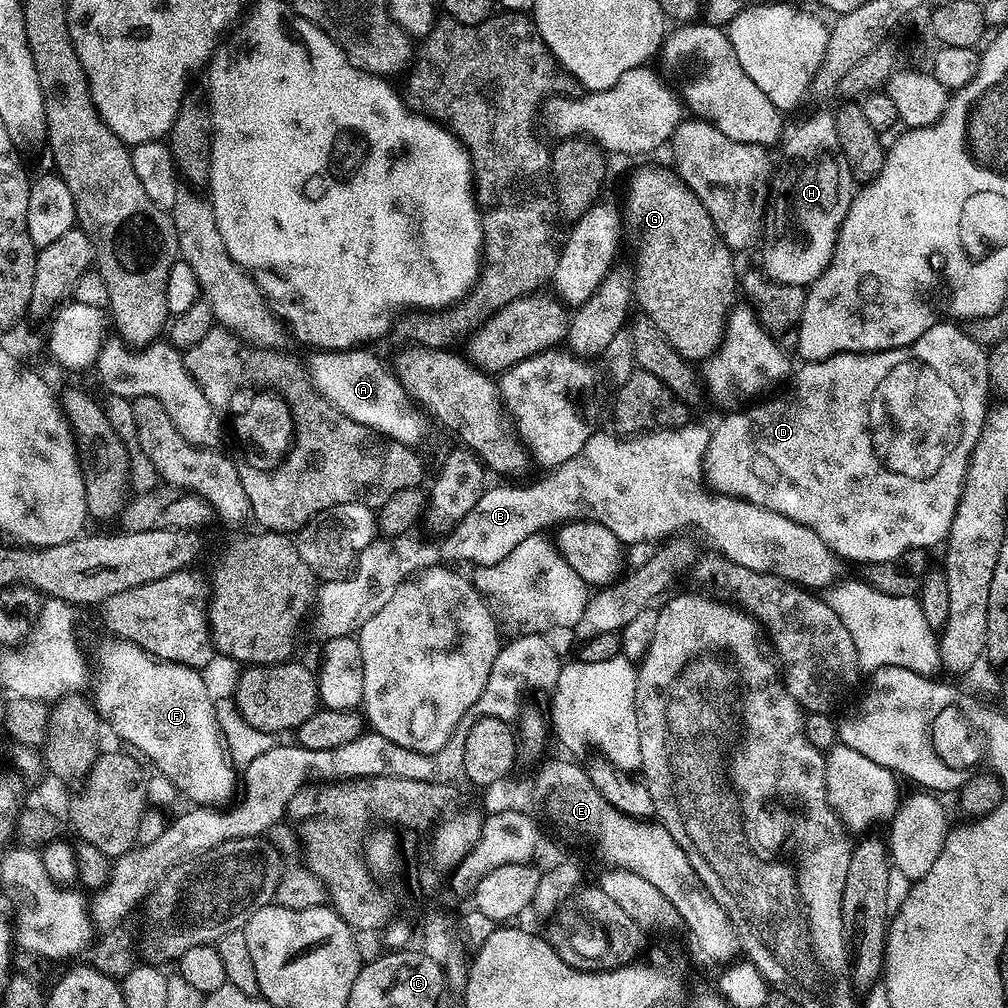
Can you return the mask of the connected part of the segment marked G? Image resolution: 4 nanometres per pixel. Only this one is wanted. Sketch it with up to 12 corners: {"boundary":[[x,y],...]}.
{"boundary":[[675,171],[622,205],[635,307],[689,362],[724,337],[733,249]]}

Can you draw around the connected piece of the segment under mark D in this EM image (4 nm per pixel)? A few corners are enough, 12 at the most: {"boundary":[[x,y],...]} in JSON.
{"boundary":[[959,323],[801,363],[704,478],[841,561],[947,541],[990,411]]}

